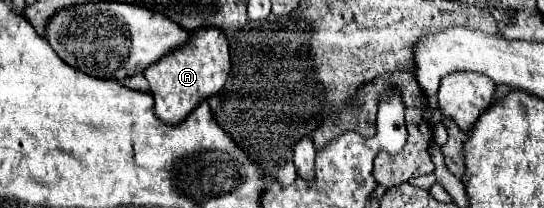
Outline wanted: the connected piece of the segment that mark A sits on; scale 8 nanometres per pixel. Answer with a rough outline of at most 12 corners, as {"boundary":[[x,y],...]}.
{"boundary":[[215,26],[143,74],[155,114],[177,124],[217,94],[231,70]]}

